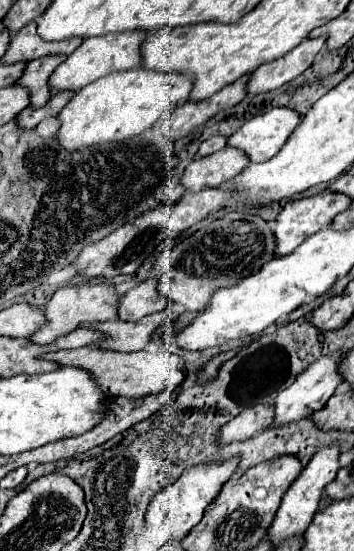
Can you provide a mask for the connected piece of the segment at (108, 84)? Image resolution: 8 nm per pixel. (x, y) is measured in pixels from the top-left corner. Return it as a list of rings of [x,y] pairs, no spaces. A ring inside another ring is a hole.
[[[127,69],[105,75],[79,89],[61,109],[57,143],[65,151],[79,151],[91,145],[131,139],[149,129],[165,111],[187,99],[193,81],[189,75],[163,75],[145,69]]]

